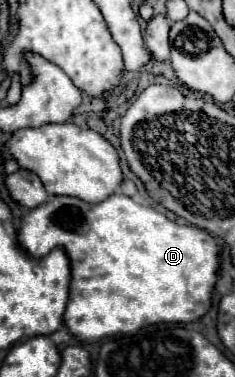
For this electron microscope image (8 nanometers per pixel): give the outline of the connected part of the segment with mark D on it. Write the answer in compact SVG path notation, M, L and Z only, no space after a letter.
M113 193L101 203L85 203L75 197L53 197L31 209L17 227L17 245L31 257L45 257L53 249L63 249L71 263L71 293L63 315L65 327L79 341L95 343L117 333L133 333L155 323L191 323L203 317L211 305L211 291L217 281L219 245L203 229L179 225L148 207L136 193L127 197Z

